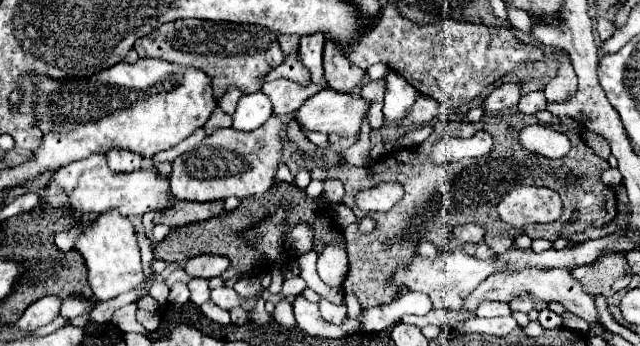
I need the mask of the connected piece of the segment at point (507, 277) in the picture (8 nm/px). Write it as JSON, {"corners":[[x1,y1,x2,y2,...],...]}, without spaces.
{"corners":[[520,269,520,271,514,271,514,273,496,273,492,277,488,277,486,281,482,281,472,293,470,297,466,299,466,309,468,311,476,311,478,303,488,299,488,301,512,301,514,297,520,297,520,295,530,295,530,297,536,297,544,303,550,303,550,301,558,301,562,303,570,313,586,319,588,323,594,323,598,321,596,317,596,307,594,307,594,297,584,293,580,283,566,271,566,269]]}

